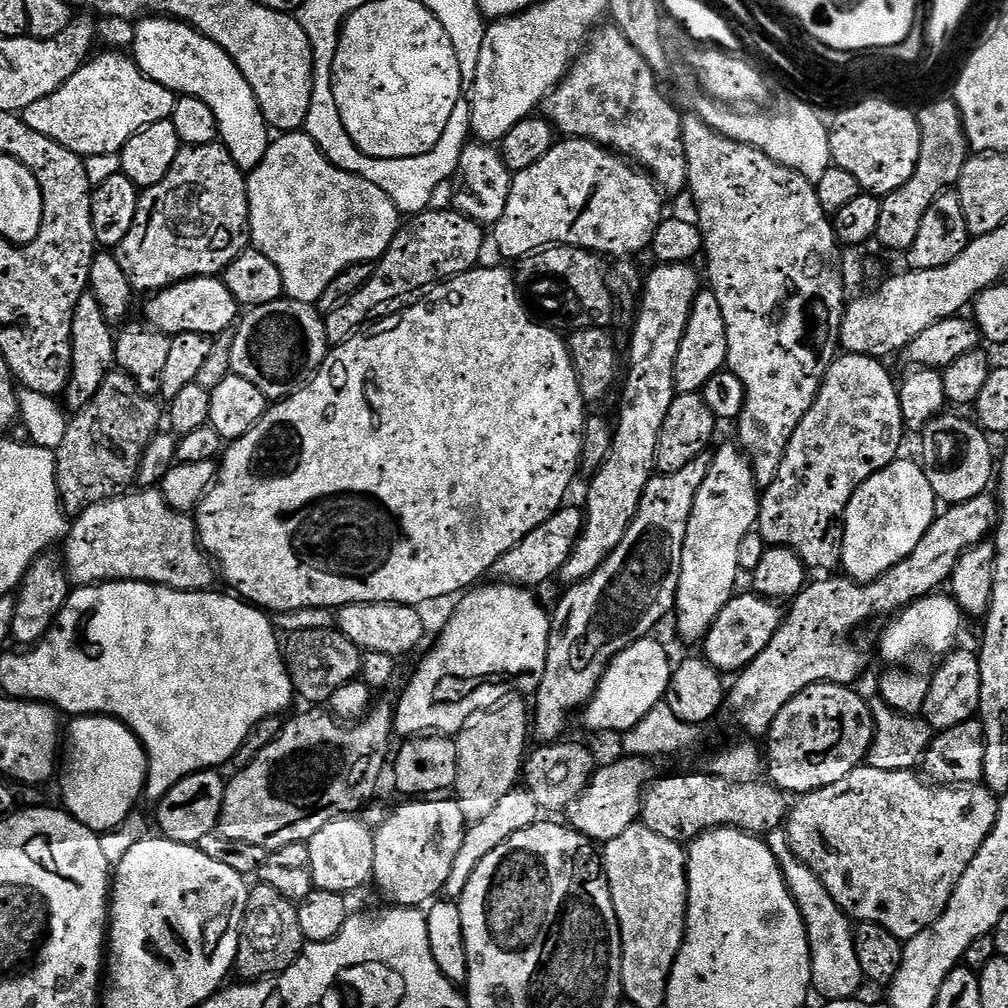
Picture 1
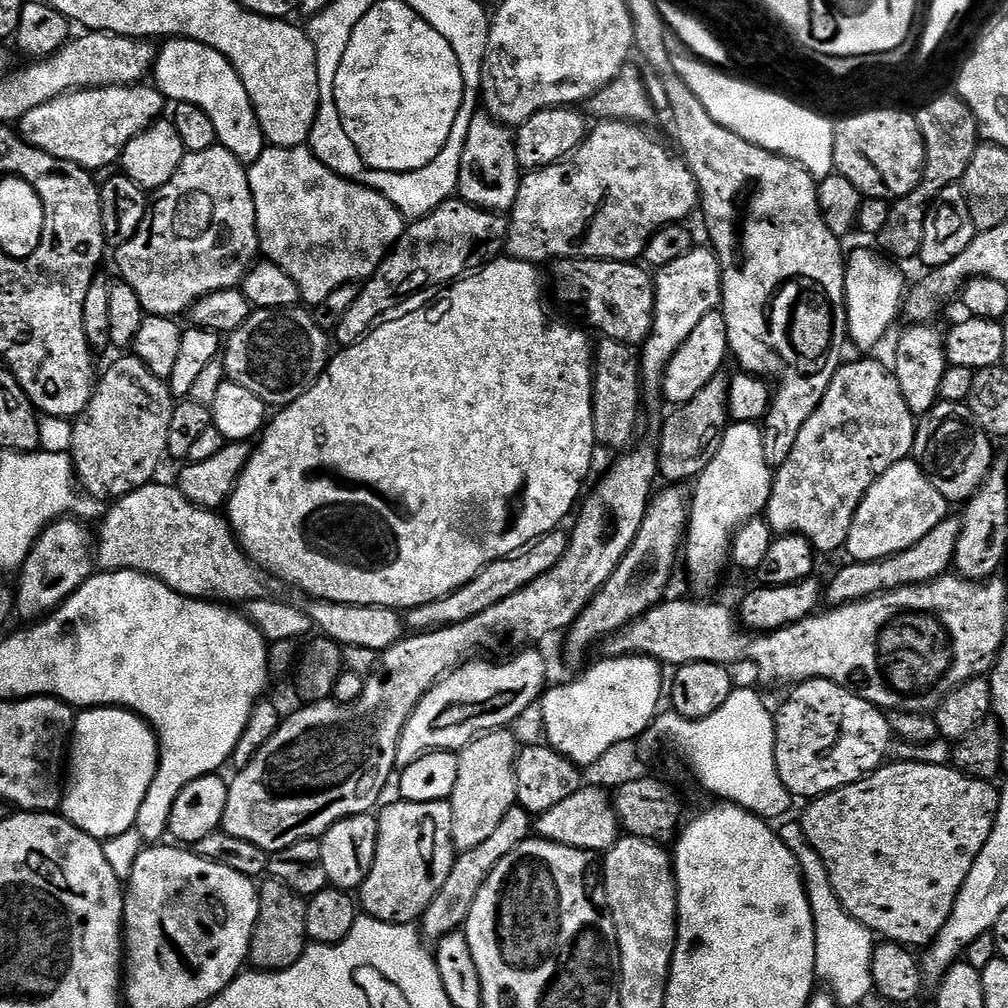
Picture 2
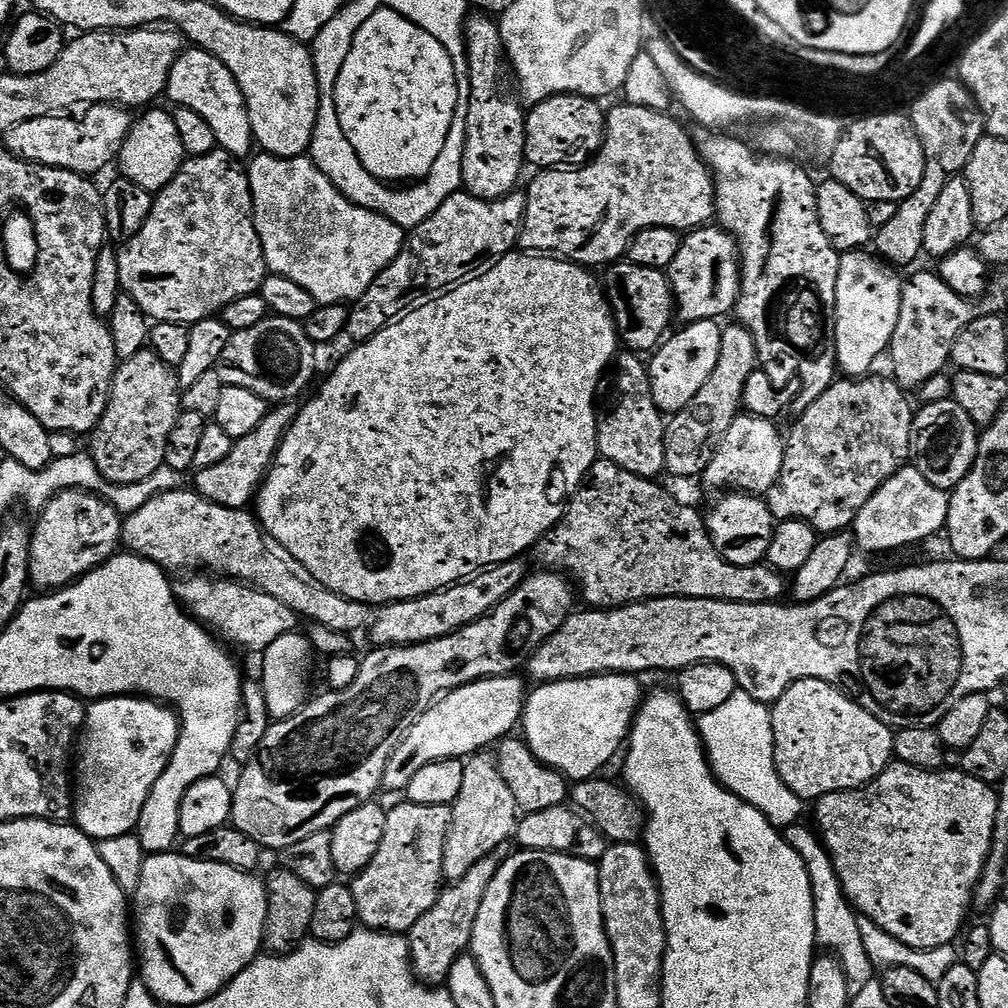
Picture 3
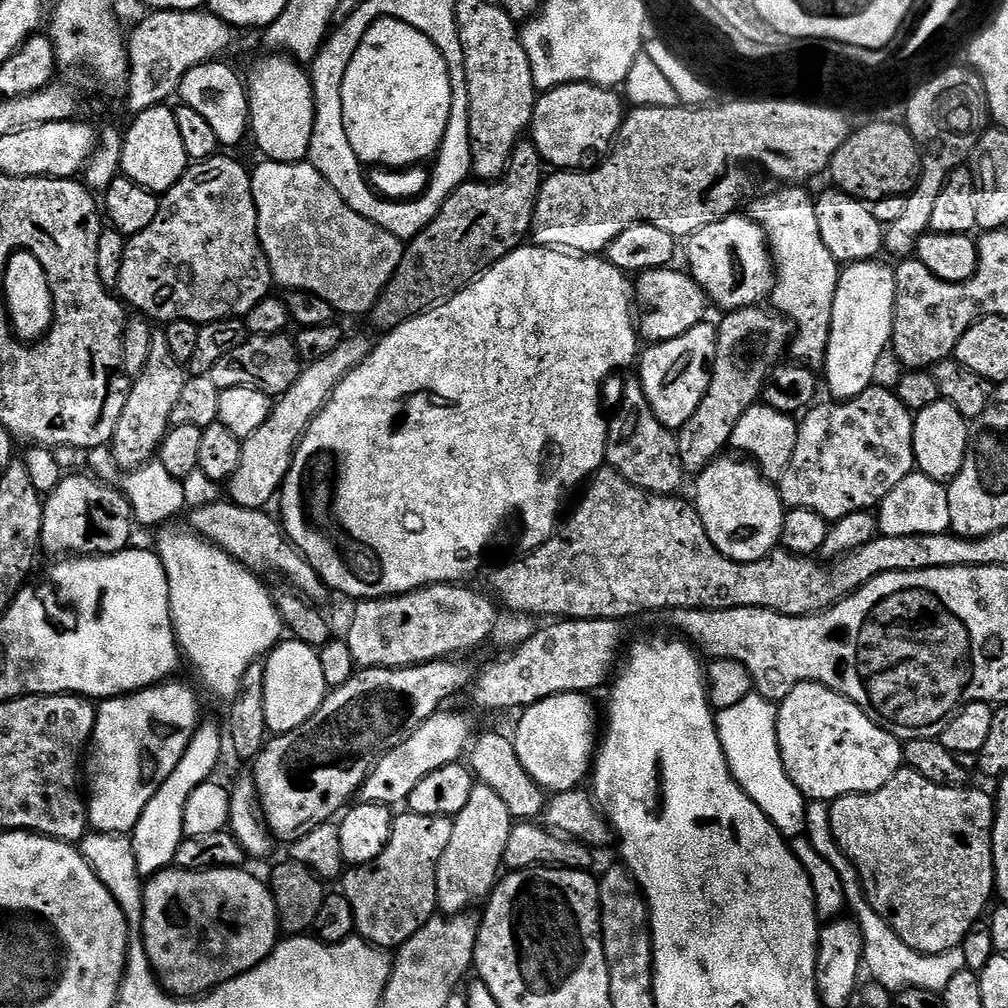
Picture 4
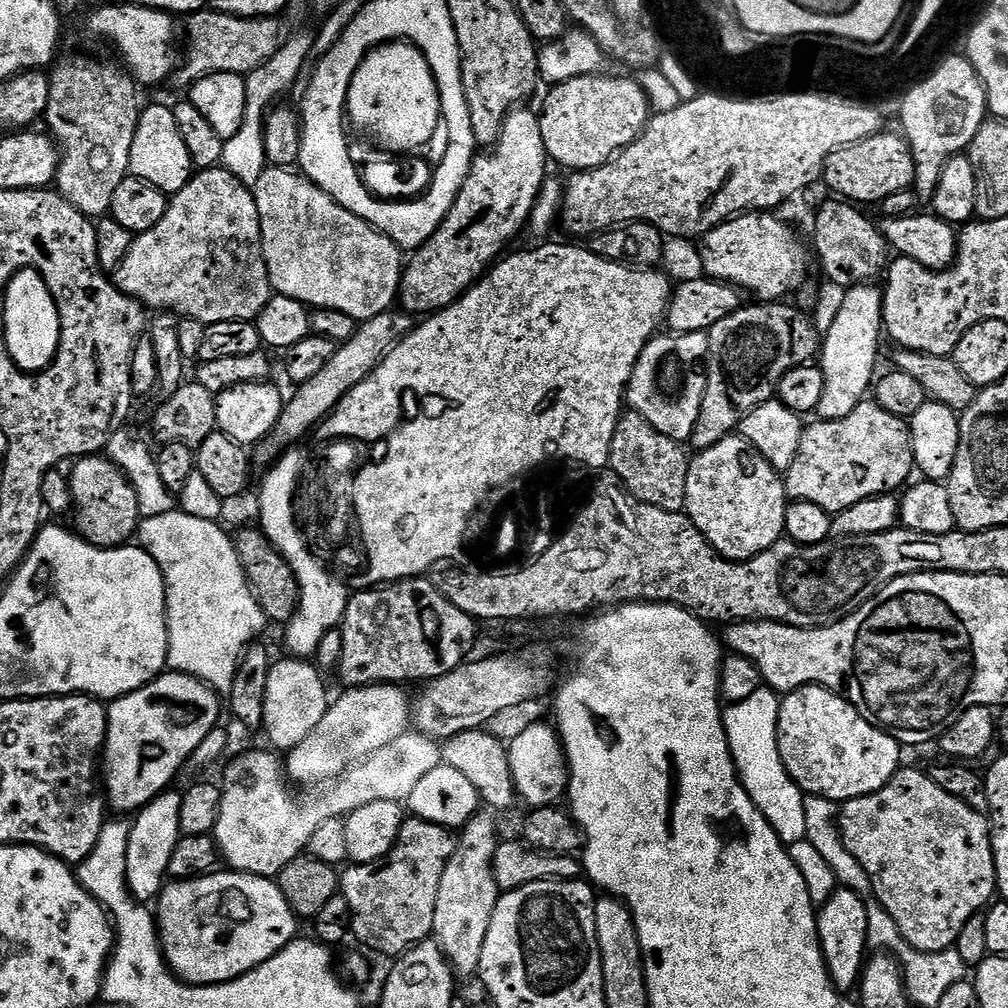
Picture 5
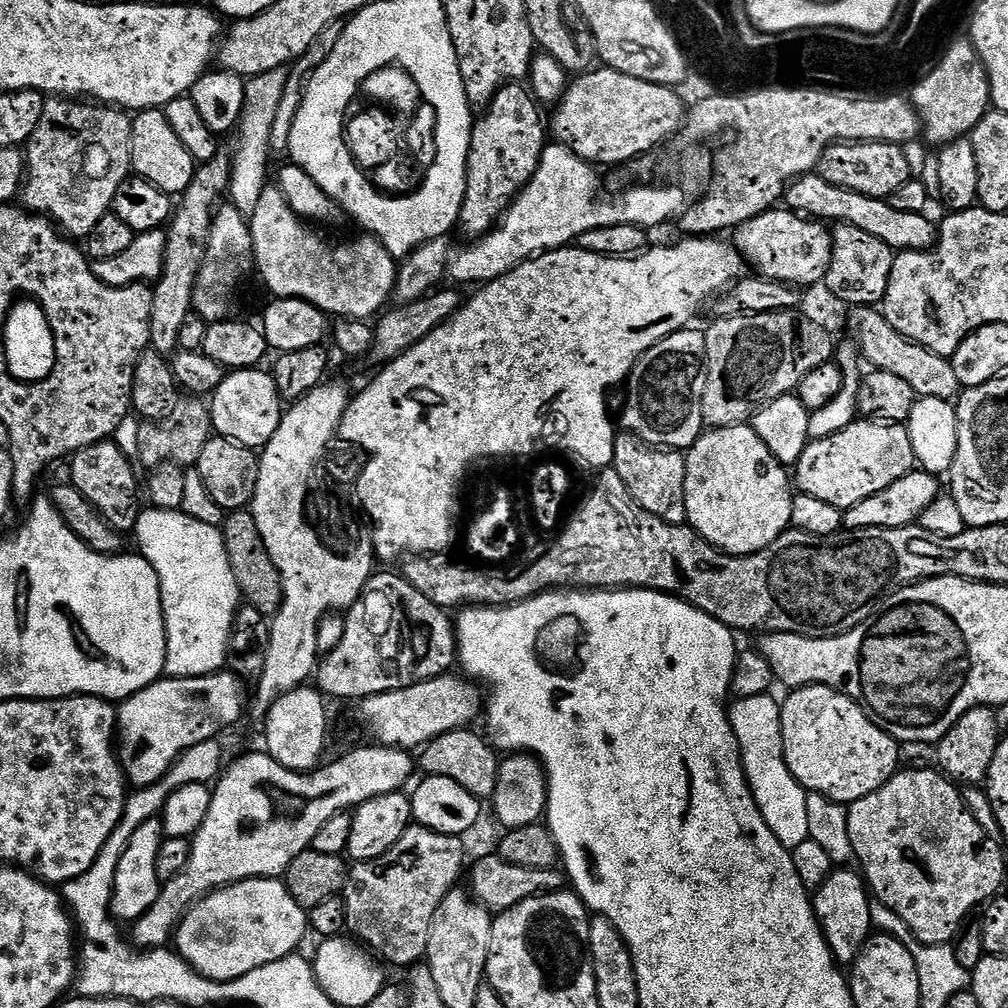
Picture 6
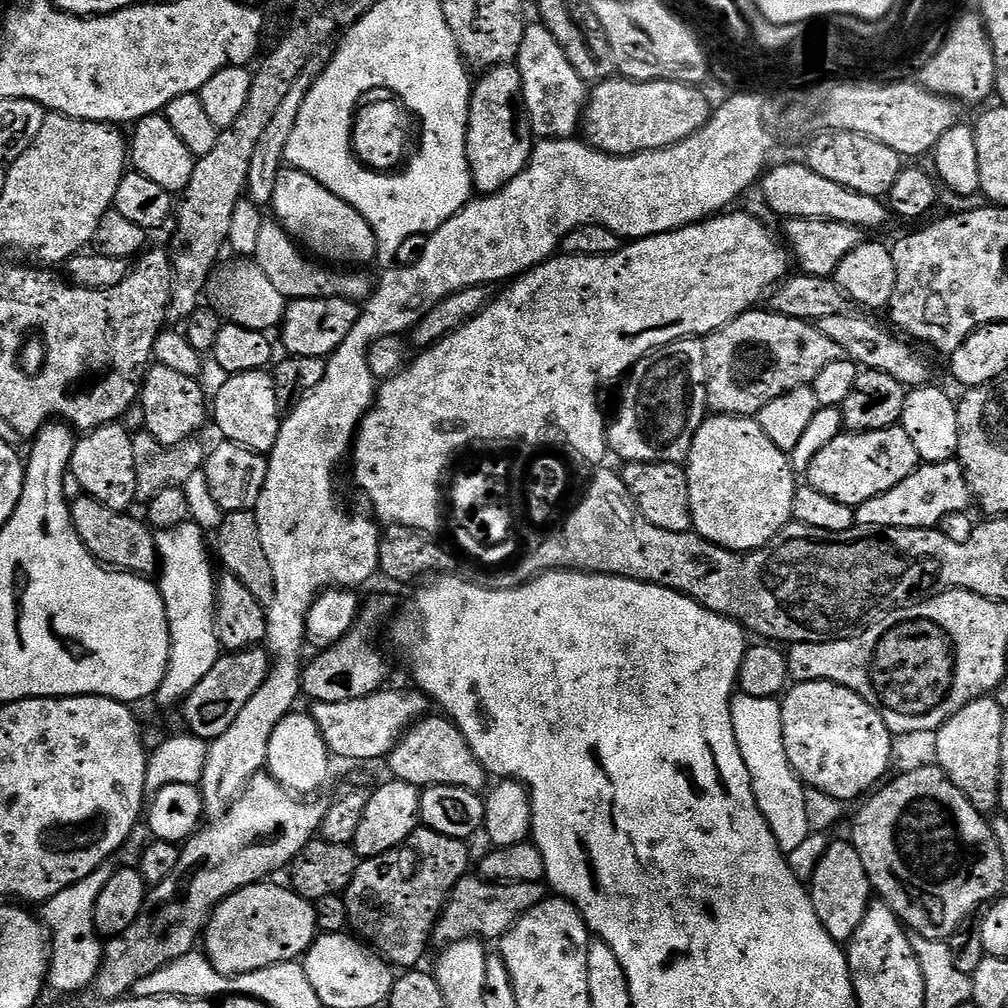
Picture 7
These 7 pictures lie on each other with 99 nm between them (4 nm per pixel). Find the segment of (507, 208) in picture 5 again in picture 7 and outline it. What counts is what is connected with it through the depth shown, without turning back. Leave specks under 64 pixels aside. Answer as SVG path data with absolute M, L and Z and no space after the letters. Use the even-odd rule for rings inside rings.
M512 64L489 68L473 87L472 101L468 107L468 133L466 154L472 172L472 186L477 193L487 194L502 190L528 165L534 147L532 124L524 109L522 78Z

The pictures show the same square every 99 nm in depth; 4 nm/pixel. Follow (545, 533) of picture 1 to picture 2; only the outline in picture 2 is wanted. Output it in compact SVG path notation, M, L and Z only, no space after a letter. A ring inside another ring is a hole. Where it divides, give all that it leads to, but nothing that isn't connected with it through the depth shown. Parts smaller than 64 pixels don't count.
M564 530L542 534L537 540L532 540L514 555L495 560L492 564L486 565L473 580L466 582L466 586L454 590L450 595L417 608L407 609L407 627L413 633L447 628L454 624L466 622L470 618L490 610L490 606L510 598L510 594L522 590L530 582L534 582L534 578L546 574L546 570L554 570L554 566L558 566L558 562L562 562L562 554L566 554L569 539L569 533Z

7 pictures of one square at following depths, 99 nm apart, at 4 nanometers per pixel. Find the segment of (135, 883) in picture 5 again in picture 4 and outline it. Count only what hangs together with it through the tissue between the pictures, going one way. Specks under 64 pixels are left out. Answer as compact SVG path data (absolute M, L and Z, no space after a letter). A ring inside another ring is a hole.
M201 723L192 733L190 746L186 746L186 754L174 766L174 774L162 782L162 786L150 798L146 810L142 810L142 818L136 829L130 834L134 858L138 862L141 877L151 878L164 871L175 861L178 846L184 840L184 811L190 794L199 784L207 784L213 779L212 771L220 760L220 740L222 744L222 728L216 724Z

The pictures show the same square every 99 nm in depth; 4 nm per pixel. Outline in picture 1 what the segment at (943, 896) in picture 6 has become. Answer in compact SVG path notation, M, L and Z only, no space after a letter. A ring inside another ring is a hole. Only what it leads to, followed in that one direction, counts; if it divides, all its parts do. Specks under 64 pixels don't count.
M861 766L850 774L846 774L846 778L842 778L842 782L834 782L830 786L822 786L813 792L803 793L797 800L800 801L797 804L795 801L791 805L786 821L786 831L794 854L798 854L798 858L802 858L802 862L806 862L806 866L810 866L810 870L814 870L814 874L818 874L822 886L826 886L826 890L830 890L830 898L834 898L834 902L838 902L840 909L853 921L882 926L882 930L890 930L890 934L894 934L902 942L907 942L918 934L922 934L922 930L929 928L946 910L962 874L966 874L966 866L970 866L970 862L974 862L974 854L978 854L982 842L986 842L986 838L994 830L1000 813L1000 800L997 793L991 792L989 788L941 786L929 782L923 775L917 774L915 771L891 772L867 766Z

